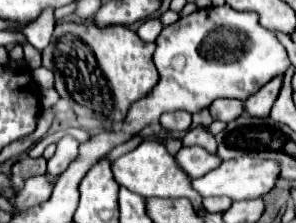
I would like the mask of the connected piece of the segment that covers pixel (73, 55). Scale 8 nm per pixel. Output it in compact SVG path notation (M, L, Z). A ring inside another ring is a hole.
M61 22L55 26L53 38L43 50L43 66L55 74L55 90L69 102L77 116L97 120L103 128L113 128L113 124L121 124L125 120L129 106L147 96L159 82L153 52L155 44L143 42L129 26L99 28L93 22Z

